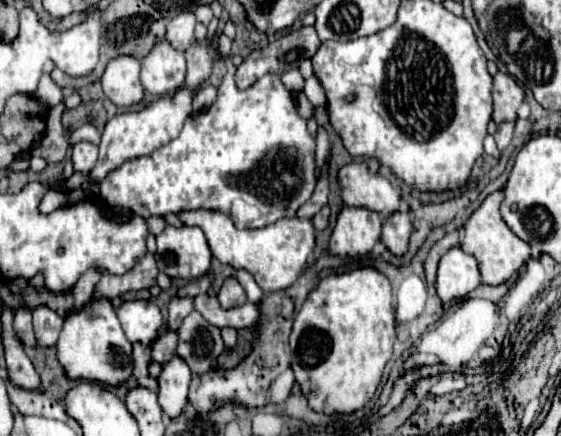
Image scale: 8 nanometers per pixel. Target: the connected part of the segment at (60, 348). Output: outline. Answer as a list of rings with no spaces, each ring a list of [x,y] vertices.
[[[89,298],[81,310],[73,310],[61,328],[57,340],[57,356],[69,378],[85,378],[103,384],[121,384],[131,378],[129,362],[131,342],[125,338],[121,324],[117,320],[115,308],[109,298]]]

